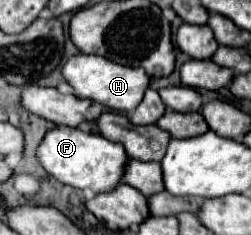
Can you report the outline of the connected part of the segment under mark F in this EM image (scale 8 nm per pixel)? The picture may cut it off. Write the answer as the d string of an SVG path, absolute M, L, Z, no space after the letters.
M54 126L48 130L36 150L36 158L42 168L58 182L80 190L90 190L94 194L112 190L122 180L122 170L128 160L122 146L106 140L100 134L88 134L70 126Z

